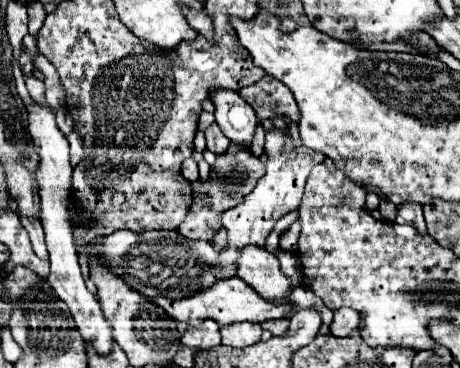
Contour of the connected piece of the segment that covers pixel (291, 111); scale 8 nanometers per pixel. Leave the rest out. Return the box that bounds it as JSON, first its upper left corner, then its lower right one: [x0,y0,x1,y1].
[241,75,299,122]

